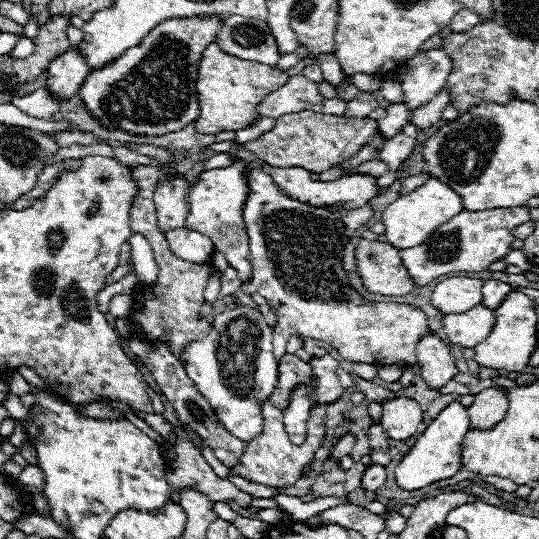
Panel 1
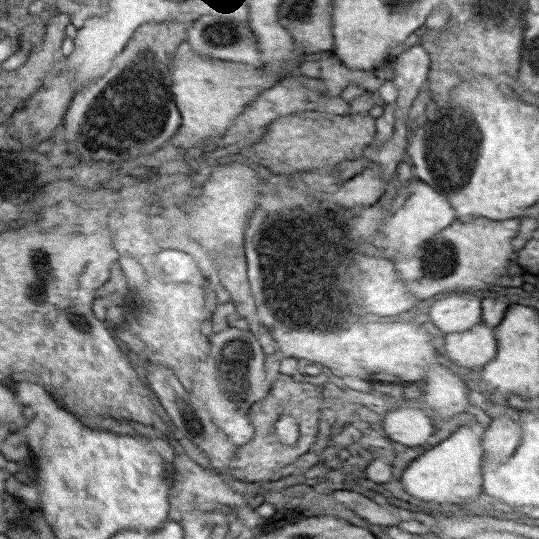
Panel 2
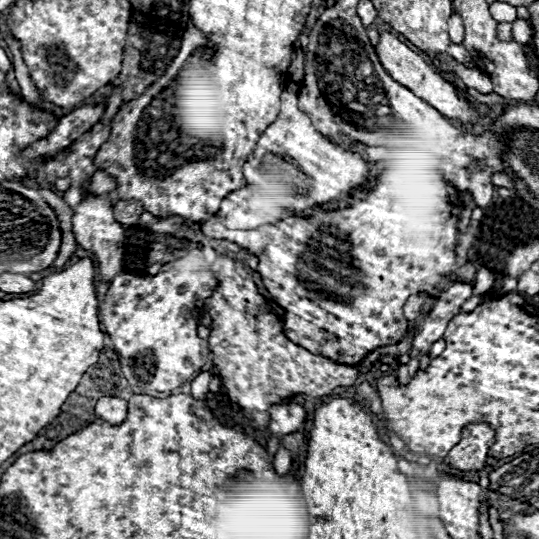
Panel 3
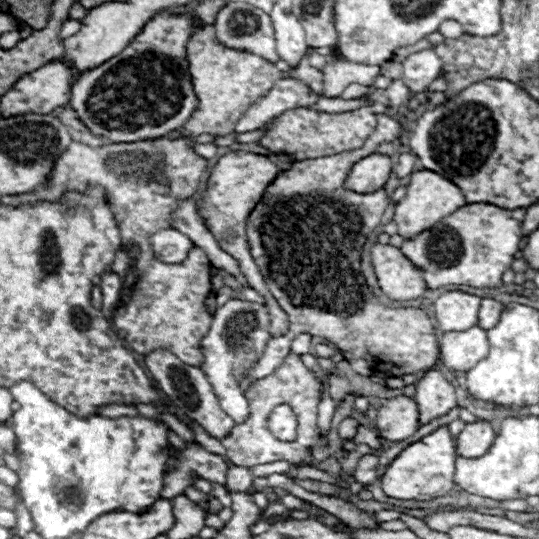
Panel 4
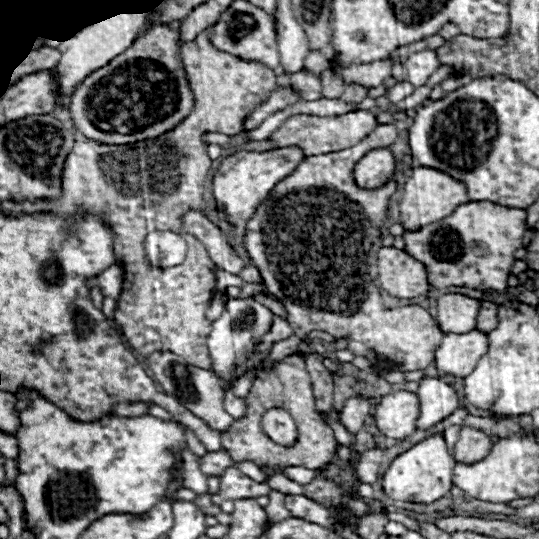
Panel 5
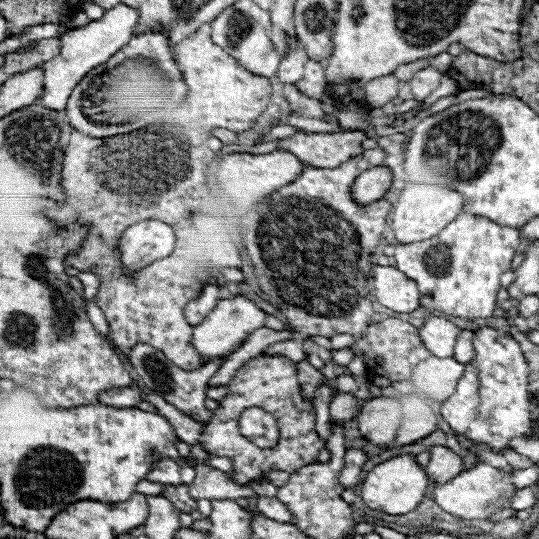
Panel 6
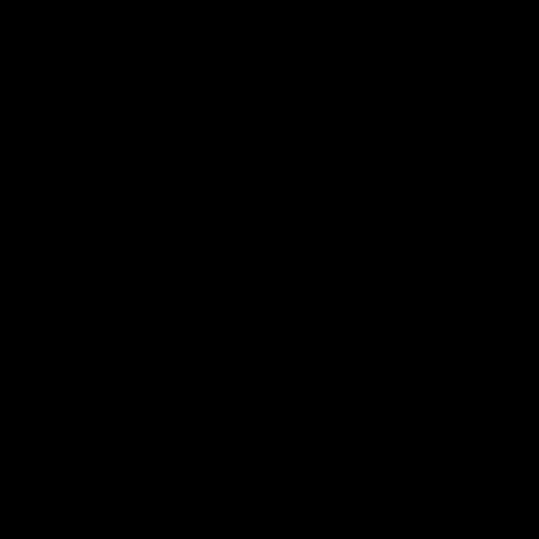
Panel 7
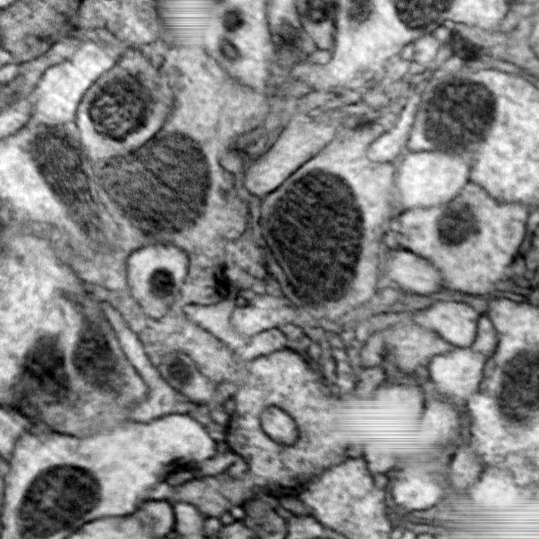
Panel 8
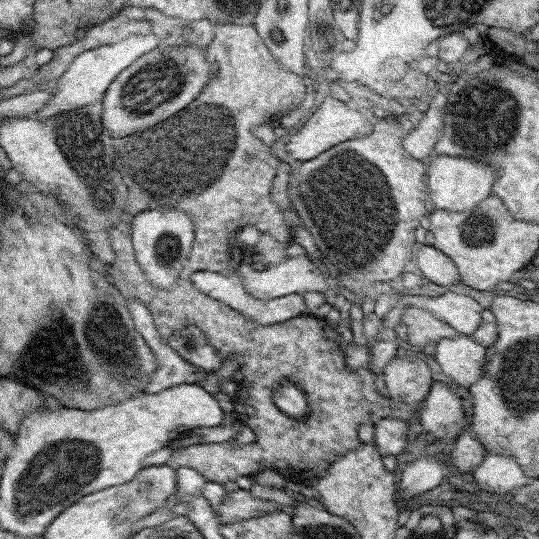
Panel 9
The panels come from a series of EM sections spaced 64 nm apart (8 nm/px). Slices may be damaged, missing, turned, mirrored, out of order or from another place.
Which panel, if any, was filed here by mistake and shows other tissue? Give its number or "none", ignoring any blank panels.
3

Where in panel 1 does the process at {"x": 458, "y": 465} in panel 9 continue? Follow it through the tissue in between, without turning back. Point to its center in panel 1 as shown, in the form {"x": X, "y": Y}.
{"x": 488, "y": 409}

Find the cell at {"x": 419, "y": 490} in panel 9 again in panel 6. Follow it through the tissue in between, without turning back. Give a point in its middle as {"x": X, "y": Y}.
{"x": 397, "y": 487}

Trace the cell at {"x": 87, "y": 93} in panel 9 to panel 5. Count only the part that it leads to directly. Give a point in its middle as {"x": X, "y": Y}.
{"x": 114, "y": 29}

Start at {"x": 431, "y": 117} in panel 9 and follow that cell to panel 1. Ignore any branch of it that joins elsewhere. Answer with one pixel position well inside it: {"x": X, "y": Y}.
{"x": 353, "y": 191}

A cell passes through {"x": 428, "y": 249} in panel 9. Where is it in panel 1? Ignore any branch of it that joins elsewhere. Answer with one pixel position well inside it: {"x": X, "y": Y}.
{"x": 378, "y": 262}

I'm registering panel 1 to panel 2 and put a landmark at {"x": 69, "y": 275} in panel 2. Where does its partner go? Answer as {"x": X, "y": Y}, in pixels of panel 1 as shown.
{"x": 80, "y": 262}

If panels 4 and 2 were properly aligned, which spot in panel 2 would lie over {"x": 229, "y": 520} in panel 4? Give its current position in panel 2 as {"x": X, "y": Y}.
{"x": 236, "y": 537}

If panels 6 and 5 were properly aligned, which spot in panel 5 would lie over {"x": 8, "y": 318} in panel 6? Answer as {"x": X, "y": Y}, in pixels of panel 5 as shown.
{"x": 30, "y": 336}

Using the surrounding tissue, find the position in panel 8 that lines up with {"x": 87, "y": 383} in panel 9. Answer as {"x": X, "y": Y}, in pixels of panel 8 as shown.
{"x": 79, "y": 411}

